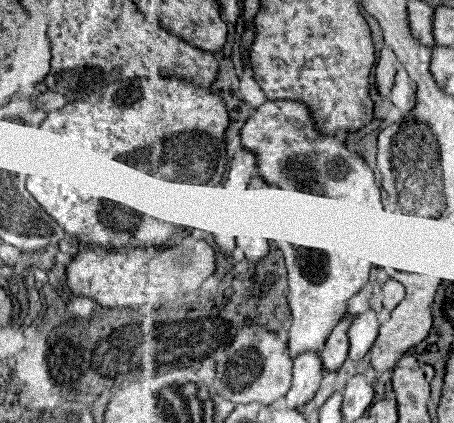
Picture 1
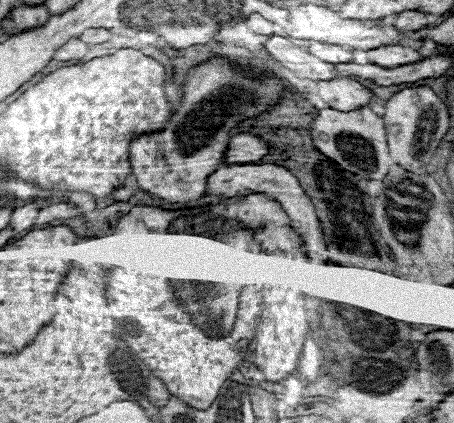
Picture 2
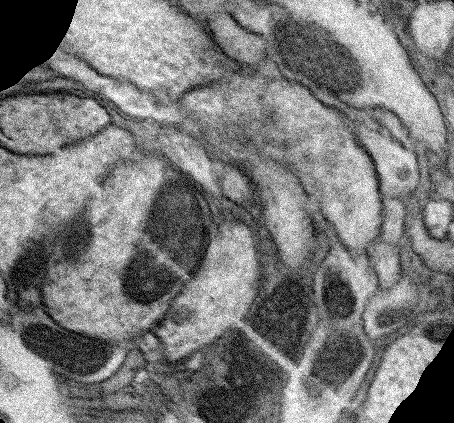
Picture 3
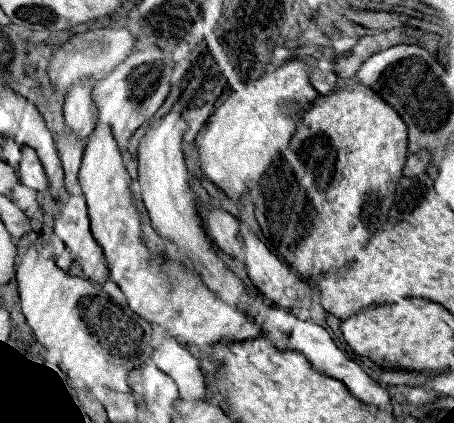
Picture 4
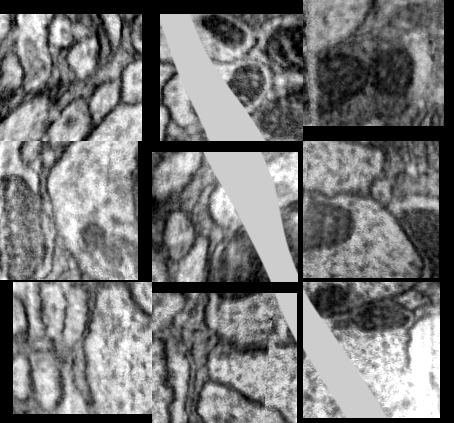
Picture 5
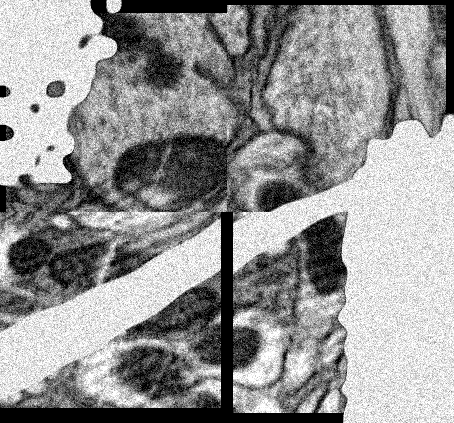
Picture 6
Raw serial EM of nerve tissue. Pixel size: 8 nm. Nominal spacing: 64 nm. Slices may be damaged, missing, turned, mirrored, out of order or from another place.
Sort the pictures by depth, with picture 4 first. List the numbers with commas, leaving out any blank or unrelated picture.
4, 3, 5, 1, 6, 2

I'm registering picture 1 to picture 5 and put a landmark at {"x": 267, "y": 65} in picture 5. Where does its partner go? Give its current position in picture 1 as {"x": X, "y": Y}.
{"x": 211, "y": 394}

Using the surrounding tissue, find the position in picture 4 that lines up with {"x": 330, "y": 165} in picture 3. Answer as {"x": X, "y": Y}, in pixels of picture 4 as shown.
{"x": 124, "y": 231}

